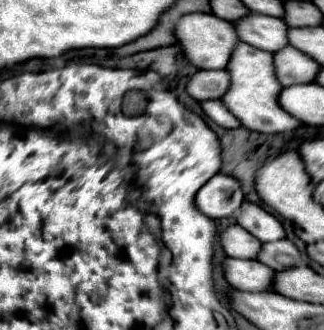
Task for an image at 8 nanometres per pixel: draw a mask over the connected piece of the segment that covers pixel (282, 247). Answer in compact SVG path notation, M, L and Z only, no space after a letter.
M279 239L273 243L263 243L261 251L257 255L257 261L265 263L267 267L273 267L273 271L283 271L289 267L303 265L301 253L289 239Z

